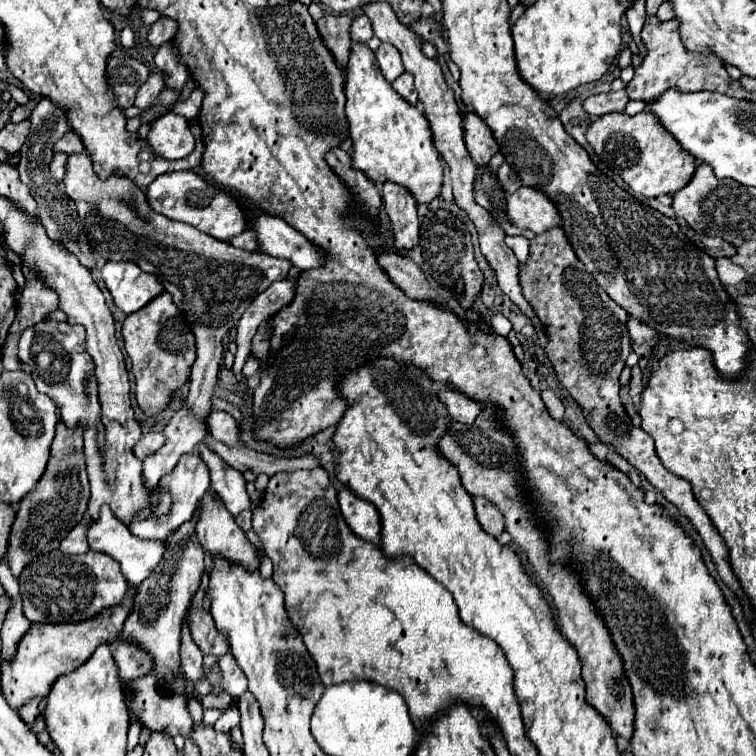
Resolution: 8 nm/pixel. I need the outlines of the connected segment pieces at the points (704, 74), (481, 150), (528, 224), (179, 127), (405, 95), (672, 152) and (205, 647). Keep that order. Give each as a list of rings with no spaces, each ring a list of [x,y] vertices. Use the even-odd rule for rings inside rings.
[[[648,15],[644,29],[642,29],[642,43],[646,47],[646,57],[642,65],[636,69],[634,79],[626,85],[626,93],[630,99],[642,99],[646,103],[656,101],[664,91],[668,89],[678,89],[678,91],[718,91],[718,93],[728,93],[734,95],[736,83],[728,77],[722,61],[704,51],[704,53],[692,53],[684,47],[682,37],[680,37],[680,21],[670,19],[670,21],[658,21],[656,15]]]
[[[474,111],[462,113],[462,129],[470,157],[476,165],[486,165],[490,157],[498,151],[498,143],[492,135],[492,129]]]
[[[520,187],[516,193],[508,195],[506,211],[516,227],[528,229],[536,235],[562,223],[560,213],[550,197],[532,187]]]
[[[172,111],[152,123],[148,143],[156,155],[172,161],[182,159],[194,151],[194,135],[190,133],[188,119]]]
[[[402,73],[402,75],[392,83],[392,87],[394,87],[394,91],[396,91],[402,99],[406,99],[410,105],[416,105],[418,95],[416,95],[416,89],[414,89],[414,79],[412,79],[412,75]]]
[[[642,111],[638,115],[612,113],[602,115],[586,131],[588,143],[594,147],[600,161],[618,173],[630,189],[644,197],[658,197],[660,193],[676,193],[688,185],[696,171],[696,159],[664,131],[654,113]]]
[[[202,589],[196,593],[194,597],[194,605],[192,605],[192,619],[190,619],[190,631],[192,631],[192,639],[196,641],[196,645],[200,647],[200,651],[204,655],[216,655],[222,657],[228,653],[228,641],[226,637],[216,629],[216,625],[212,623],[212,617],[208,611],[202,609]]]

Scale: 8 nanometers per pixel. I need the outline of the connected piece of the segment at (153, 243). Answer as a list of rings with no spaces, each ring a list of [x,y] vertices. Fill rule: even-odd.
[[[74,153],[68,157],[66,161],[66,177],[64,177],[64,185],[66,185],[66,193],[74,199],[76,209],[80,219],[86,223],[86,227],[90,227],[90,245],[98,257],[100,263],[104,261],[132,261],[138,263],[142,271],[152,271],[154,275],[158,275],[160,283],[164,283],[164,289],[170,291],[176,307],[184,313],[186,321],[190,323],[194,335],[196,335],[196,345],[198,345],[198,357],[196,363],[192,367],[192,375],[190,375],[190,393],[186,399],[186,407],[182,407],[178,413],[174,413],[174,417],[170,419],[170,423],[164,429],[166,435],[166,443],[160,447],[160,451],[156,451],[154,455],[150,455],[148,459],[144,459],[144,479],[148,487],[156,487],[160,477],[170,473],[172,467],[176,467],[178,459],[186,453],[196,451],[200,437],[204,439],[204,435],[208,433],[208,425],[206,425],[206,417],[208,411],[212,411],[212,397],[214,397],[214,389],[216,389],[216,375],[218,375],[218,367],[222,361],[222,339],[226,337],[226,333],[236,327],[236,323],[240,321],[240,317],[244,315],[244,311],[248,309],[248,305],[262,293],[268,289],[268,285],[272,283],[268,279],[268,269],[278,269],[274,281],[286,279],[292,261],[288,259],[276,259],[268,253],[262,251],[244,251],[244,249],[236,249],[226,241],[218,241],[202,231],[198,231],[192,225],[180,223],[180,221],[172,221],[156,211],[150,209],[146,195],[136,189],[132,185],[132,181],[124,179],[124,177],[110,177],[108,181],[102,181],[98,175],[94,175],[92,163],[88,159],[86,153]],[[130,201],[134,201],[136,211],[132,211],[128,205]]]

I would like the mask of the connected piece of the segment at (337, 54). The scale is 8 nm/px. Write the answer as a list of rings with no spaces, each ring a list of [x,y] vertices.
[[[312,3],[308,7],[308,13],[312,15],[312,19],[318,27],[320,39],[324,41],[324,45],[328,47],[334,61],[340,65],[340,69],[344,73],[346,65],[348,65],[348,55],[352,49],[352,41],[350,41],[352,17],[332,17],[332,15],[324,13],[324,9],[316,3]]]

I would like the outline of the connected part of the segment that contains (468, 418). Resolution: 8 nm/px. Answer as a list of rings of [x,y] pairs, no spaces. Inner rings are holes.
[[[440,391],[438,395],[440,395],[440,401],[446,403],[450,417],[458,423],[472,425],[482,411],[482,403],[474,401],[472,397],[464,395],[460,391]]]

